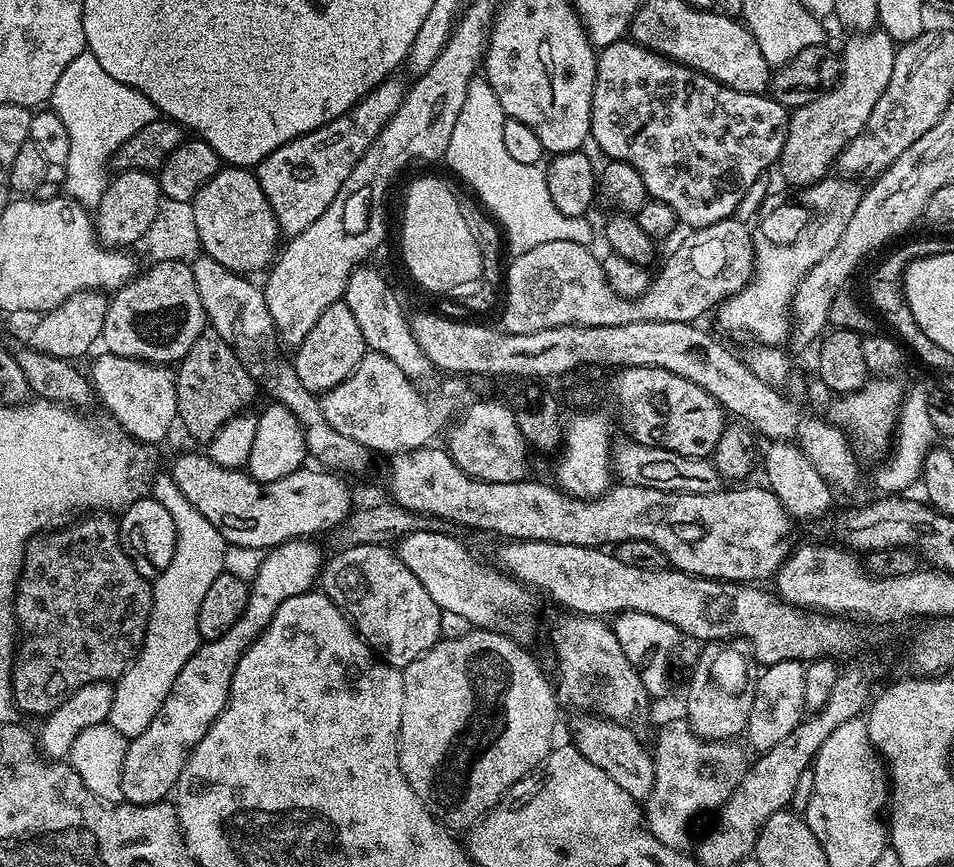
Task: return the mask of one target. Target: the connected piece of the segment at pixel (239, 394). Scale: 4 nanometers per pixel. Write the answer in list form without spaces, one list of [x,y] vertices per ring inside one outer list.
[[[210,326],[205,327],[202,334],[194,341],[194,346],[179,361],[176,373],[176,414],[179,423],[196,440],[207,442],[222,430],[230,418],[247,413],[252,399],[258,393],[257,381],[242,366],[242,362],[234,354],[234,350]]]

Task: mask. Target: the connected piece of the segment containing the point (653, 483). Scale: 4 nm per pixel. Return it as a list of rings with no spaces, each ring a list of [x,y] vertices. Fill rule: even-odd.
[[[631,438],[624,440],[612,449],[612,470],[617,481],[663,492],[710,494],[721,491],[722,481],[718,470],[714,470],[711,459],[703,456],[683,456],[660,446],[638,444]]]

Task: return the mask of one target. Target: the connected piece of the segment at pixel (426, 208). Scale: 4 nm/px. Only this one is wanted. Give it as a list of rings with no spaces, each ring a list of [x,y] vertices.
[[[424,176],[416,180],[408,188],[404,196],[404,221],[400,224],[400,248],[404,251],[404,264],[408,272],[424,288],[432,292],[451,294],[454,286],[481,279],[484,268],[484,256],[480,253],[480,244],[464,217],[464,208],[460,200],[440,180],[432,176]]]

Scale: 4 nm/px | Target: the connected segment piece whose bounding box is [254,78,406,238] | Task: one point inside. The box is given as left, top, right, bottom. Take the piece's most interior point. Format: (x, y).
(300, 179)

